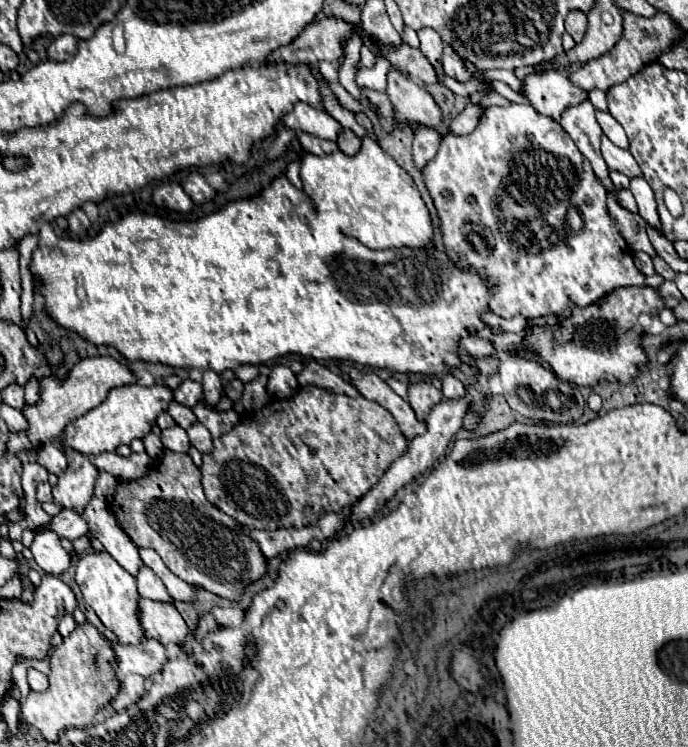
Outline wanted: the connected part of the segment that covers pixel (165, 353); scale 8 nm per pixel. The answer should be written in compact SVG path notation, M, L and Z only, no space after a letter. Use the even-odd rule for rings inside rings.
M286 177L274 179L262 195L248 199L248 201L232 201L216 213L210 213L198 221L168 221L156 215L146 213L130 213L122 217L116 225L104 225L102 233L94 239L76 241L60 237L56 249L52 247L38 247L32 255L30 263L32 275L40 275L44 283L44 299L46 311L56 319L58 325L70 329L82 337L86 337L94 345L114 345L128 361L160 361L172 367L186 367L186 369L214 369L216 373L224 373L228 369L236 369L238 365L258 365L268 363L282 355L302 355L314 357L316 361L324 359L346 359L356 361L368 367L390 369L394 373L422 373L422 375L438 375L448 373L450 365L446 363L446 353L454 353L456 357L466 357L466 351L460 347L460 339L476 337L484 341L492 341L494 333L482 321L482 315L490 311L490 297L492 287L488 279L478 273L476 269L458 269L458 265L446 255L444 249L416 249L416 247L402 247L402 249L384 249L374 251L362 245L358 239L346 237L340 229L326 227L314 209L312 199L296 189Z

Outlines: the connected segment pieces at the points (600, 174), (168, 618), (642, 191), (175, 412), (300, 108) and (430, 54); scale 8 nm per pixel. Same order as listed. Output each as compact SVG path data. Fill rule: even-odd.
M584 101L580 105L568 107L562 113L560 125L564 127L564 131L572 137L572 141L576 143L576 147L580 149L580 153L592 163L592 169L596 173L596 177L602 181L602 185L606 189L614 189L610 177L608 177L608 167L600 155L600 137L602 137L602 129L594 117L594 107L590 101Z
M140 599L140 623L144 623L146 637L148 639L158 639L164 647L168 647L168 645L182 645L184 637L188 635L188 627L186 627L182 615L176 611L174 605L168 605L168 603Z
M636 177L630 181L630 191L634 193L636 201L638 201L638 209L640 215L646 219L646 223L654 229L660 229L660 217L656 211L656 199L654 199L654 191L650 189L650 185L646 183L644 177Z
M172 401L172 407L168 407L168 413L176 419L176 423L178 423L182 429L188 429L190 425L194 425L194 423L198 421L192 409L188 409L188 407L180 407L180 405L174 403L174 401Z
M296 103L296 107L284 117L284 123L298 133L312 133L328 141L336 141L342 131L340 123L332 115L306 103Z
M424 27L418 31L418 37L420 37L420 51L424 51L424 55L428 57L428 61L434 65L434 67L442 67L442 39L440 35L430 29L430 27Z

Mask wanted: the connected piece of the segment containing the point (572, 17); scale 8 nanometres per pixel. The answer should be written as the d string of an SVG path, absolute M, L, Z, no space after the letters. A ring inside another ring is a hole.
M570 11L568 17L566 17L566 31L572 35L572 39L576 43L582 41L584 33L586 33L586 27L588 27L588 21L586 21L586 15L582 11Z

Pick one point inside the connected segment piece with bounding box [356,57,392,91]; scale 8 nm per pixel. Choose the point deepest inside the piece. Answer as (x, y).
(372, 78)

